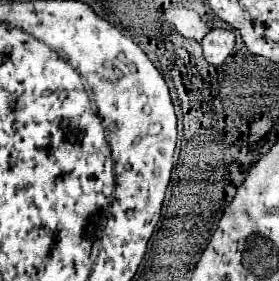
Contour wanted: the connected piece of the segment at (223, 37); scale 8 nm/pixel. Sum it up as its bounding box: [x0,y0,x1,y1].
[202,29,236,65]

